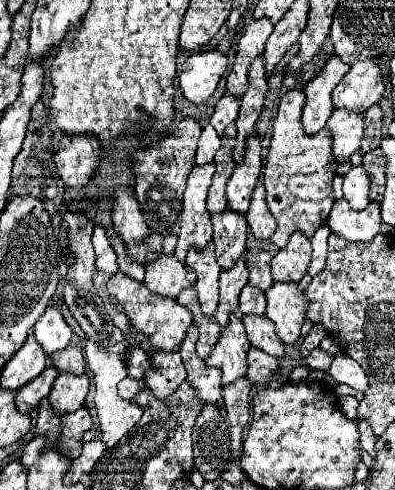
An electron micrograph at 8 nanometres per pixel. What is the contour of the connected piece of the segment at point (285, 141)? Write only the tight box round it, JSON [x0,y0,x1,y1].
[264,90,338,248]

